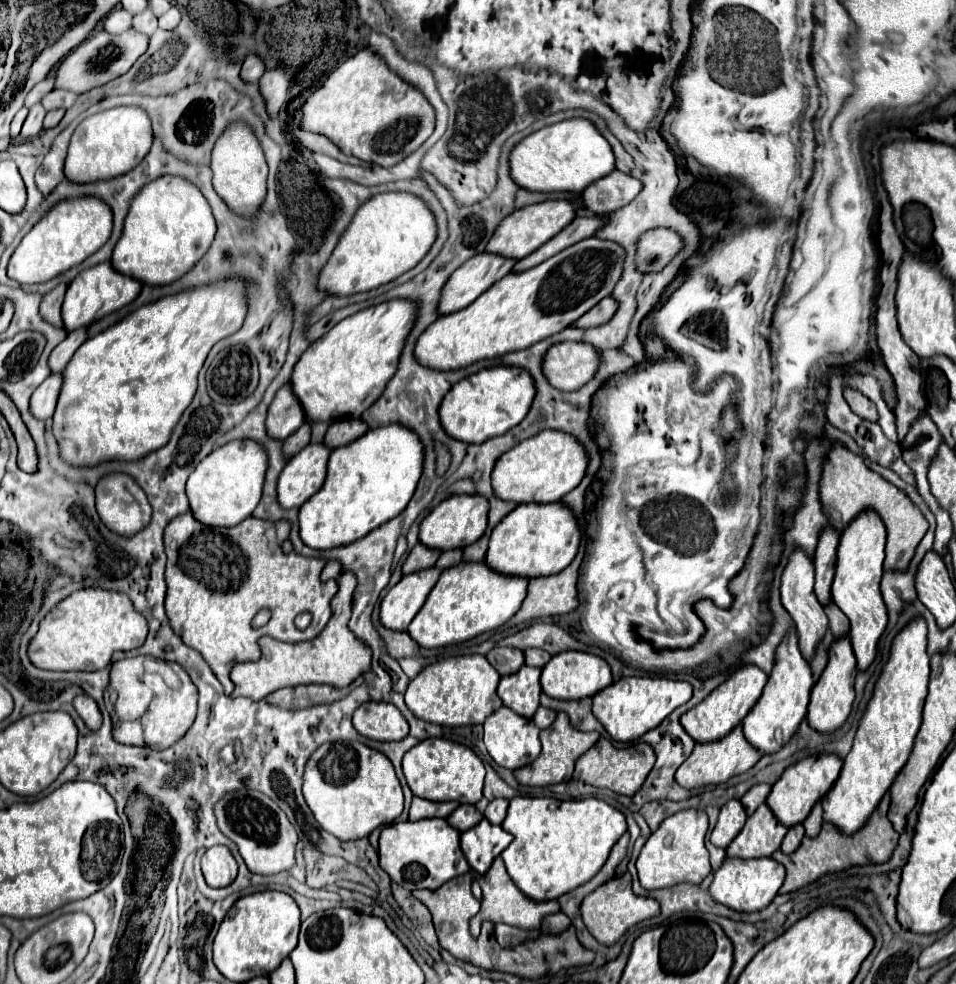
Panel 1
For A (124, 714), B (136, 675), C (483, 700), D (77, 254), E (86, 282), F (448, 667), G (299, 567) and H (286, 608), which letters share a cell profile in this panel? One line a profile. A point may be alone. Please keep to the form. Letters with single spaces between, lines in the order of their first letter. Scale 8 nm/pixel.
A B
C F
D
E
G H

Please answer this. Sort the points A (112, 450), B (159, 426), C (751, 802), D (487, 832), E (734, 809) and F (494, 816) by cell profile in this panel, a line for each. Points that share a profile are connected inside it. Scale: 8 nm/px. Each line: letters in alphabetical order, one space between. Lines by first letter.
A B
C
D
E
F

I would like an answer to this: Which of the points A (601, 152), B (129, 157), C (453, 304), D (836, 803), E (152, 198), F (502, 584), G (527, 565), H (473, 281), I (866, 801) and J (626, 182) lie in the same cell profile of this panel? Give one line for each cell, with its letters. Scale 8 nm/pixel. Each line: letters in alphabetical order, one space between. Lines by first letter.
A
B
C H
D I
E
F
G
J

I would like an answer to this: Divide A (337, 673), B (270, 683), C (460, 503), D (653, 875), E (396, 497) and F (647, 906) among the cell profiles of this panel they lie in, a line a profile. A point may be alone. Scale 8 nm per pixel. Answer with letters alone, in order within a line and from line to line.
A B
C
D
E
F

